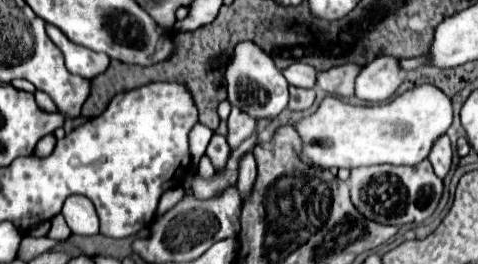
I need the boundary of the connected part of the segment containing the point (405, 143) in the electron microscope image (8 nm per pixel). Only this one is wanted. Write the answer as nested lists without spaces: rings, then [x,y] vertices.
[[[431,83],[417,85],[387,103],[349,105],[337,97],[325,97],[319,109],[299,119],[293,127],[303,141],[303,153],[323,169],[361,165],[417,165],[429,155],[431,143],[453,123],[451,99]]]

